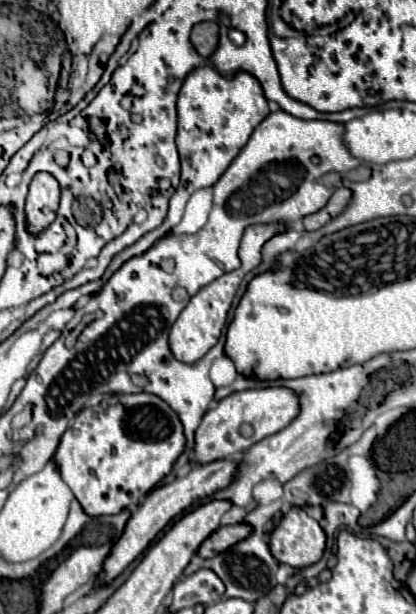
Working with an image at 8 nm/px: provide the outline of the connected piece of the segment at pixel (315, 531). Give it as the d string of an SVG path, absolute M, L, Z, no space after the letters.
M291 508L271 534L271 554L297 570L307 568L323 556L327 536L317 520L299 508Z

